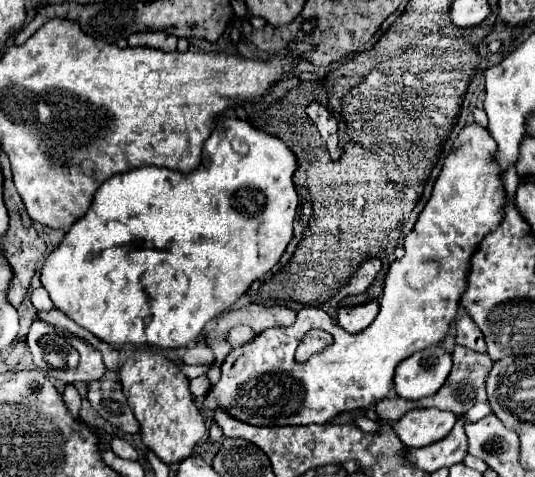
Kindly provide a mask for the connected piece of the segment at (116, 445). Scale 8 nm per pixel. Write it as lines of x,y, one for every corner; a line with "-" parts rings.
113,438
111,440
111,450
115,452
115,456
119,456
119,458
125,458
125,460
137,460
137,450
131,446
131,444
127,444
123,438

